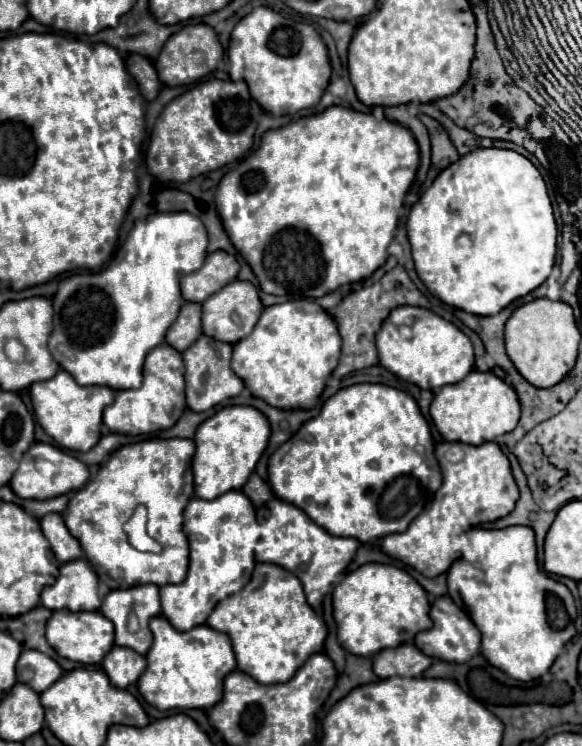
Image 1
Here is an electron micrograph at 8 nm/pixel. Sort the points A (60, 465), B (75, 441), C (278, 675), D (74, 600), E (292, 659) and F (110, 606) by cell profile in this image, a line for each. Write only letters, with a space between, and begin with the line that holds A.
A
B
C E
D
F

